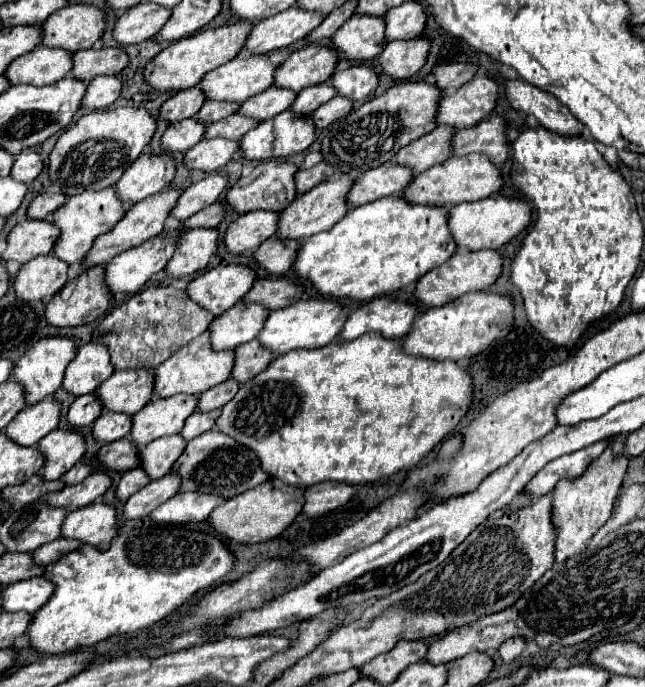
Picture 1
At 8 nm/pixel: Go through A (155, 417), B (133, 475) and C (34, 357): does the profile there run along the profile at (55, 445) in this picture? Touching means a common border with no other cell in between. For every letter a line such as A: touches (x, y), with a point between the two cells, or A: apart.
A: apart
B: apart
C: apart

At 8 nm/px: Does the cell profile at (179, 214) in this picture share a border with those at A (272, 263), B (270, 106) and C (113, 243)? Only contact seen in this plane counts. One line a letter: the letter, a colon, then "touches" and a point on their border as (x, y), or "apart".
A: apart
B: apart
C: touches (176, 202)

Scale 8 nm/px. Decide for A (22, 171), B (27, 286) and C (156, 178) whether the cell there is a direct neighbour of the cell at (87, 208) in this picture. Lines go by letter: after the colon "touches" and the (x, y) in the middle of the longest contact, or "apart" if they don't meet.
A: apart
B: touches (60, 259)
C: touches (120, 196)

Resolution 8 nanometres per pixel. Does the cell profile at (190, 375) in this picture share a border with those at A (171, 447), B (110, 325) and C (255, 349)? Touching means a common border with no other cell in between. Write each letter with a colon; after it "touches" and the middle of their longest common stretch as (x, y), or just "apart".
A: apart
B: touches (180, 348)
C: touches (233, 363)

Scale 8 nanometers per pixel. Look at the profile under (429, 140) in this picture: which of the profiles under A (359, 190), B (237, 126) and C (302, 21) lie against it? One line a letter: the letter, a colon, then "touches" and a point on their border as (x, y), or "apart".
A: touches (405, 165)
B: apart
C: apart

